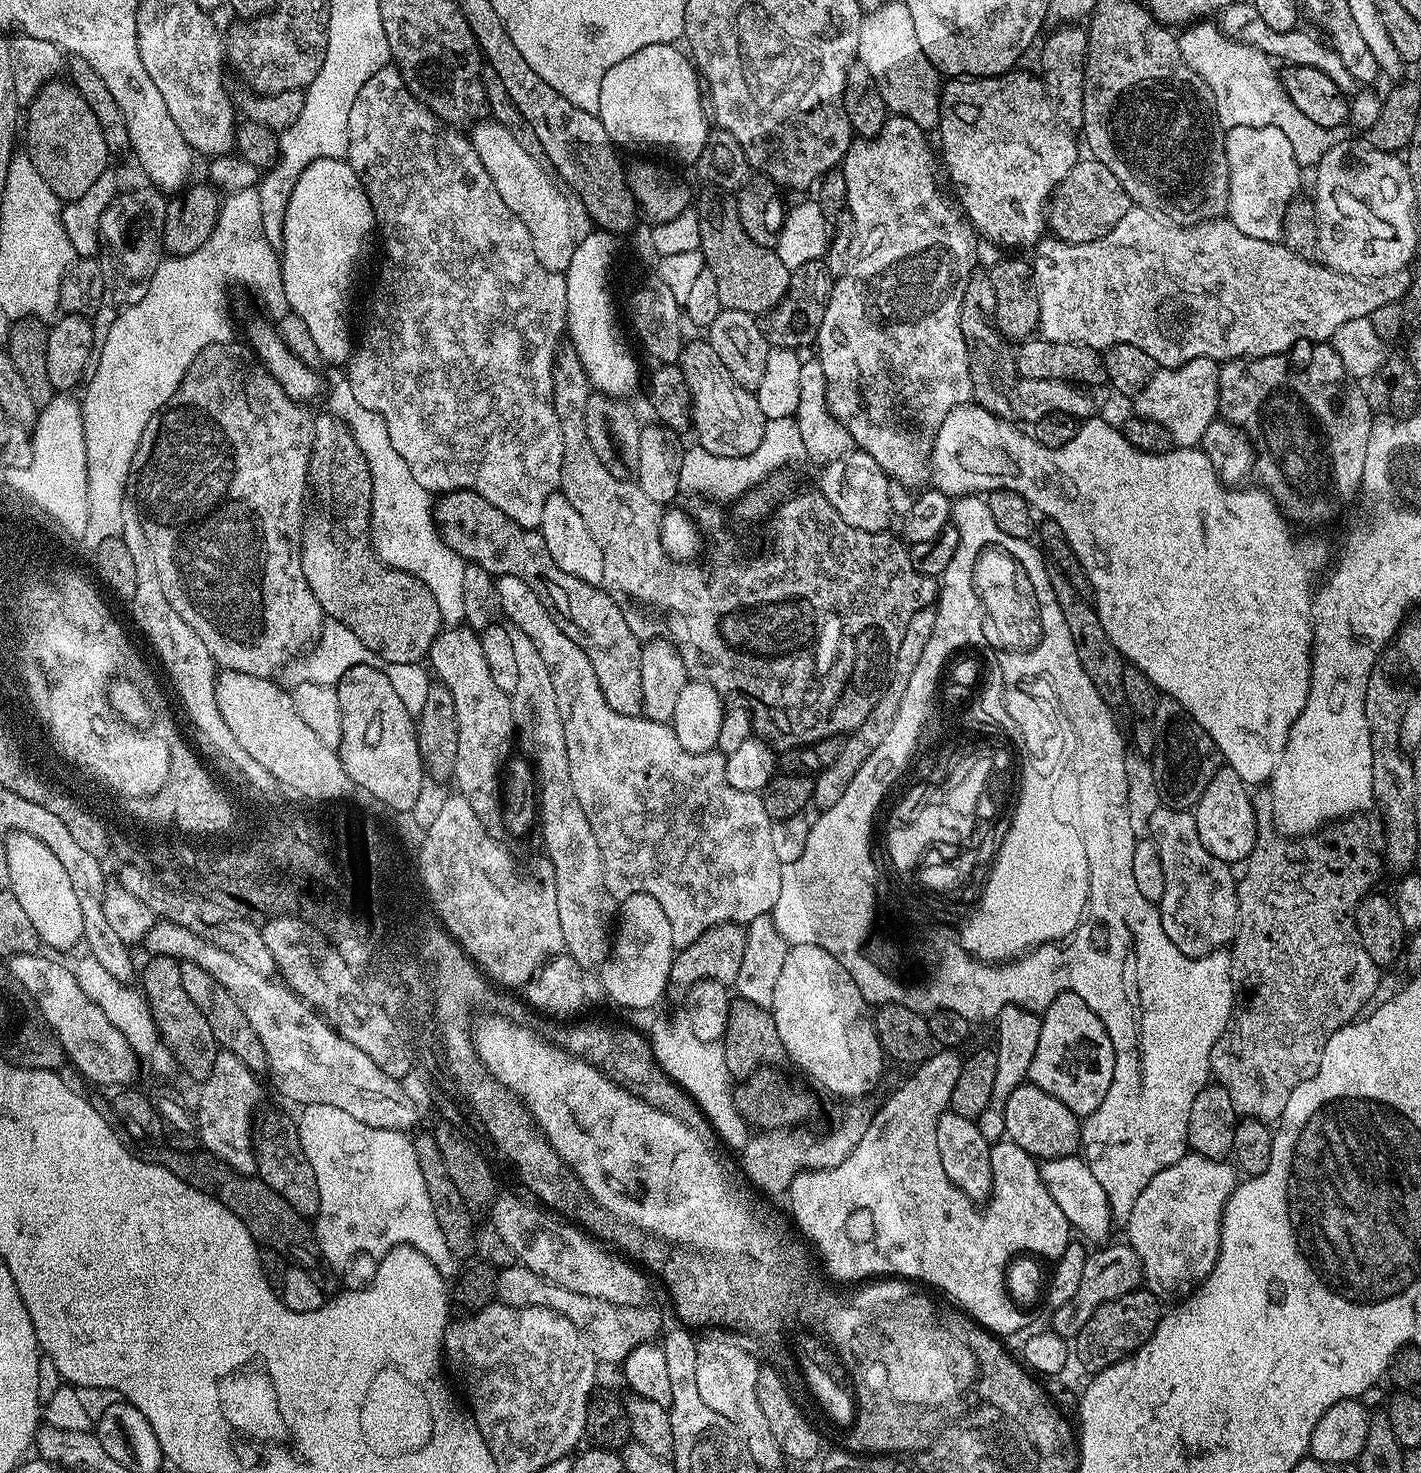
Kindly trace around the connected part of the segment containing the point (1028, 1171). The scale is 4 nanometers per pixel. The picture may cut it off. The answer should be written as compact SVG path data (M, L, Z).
M1007 1004L1005 1008L1000 1009L994 1017L994 1025L996 1024L996 1044L994 1043L994 1051L998 1058L998 1071L994 1074L994 1090L992 1091L992 1103L981 1114L979 1118L980 1129L982 1134L989 1142L994 1142L990 1146L990 1168L992 1192L1000 1192L1000 1196L1004 1196L1004 1200L1040 1200L1040 1204L1053 1204L1054 1200L1046 1190L1045 1184L1041 1180L1039 1163L1036 1158L1027 1154L1026 1150L1022 1150L1014 1141L1001 1137L1004 1136L1004 1103L1006 1098L1010 1098L1010 1094L1014 1094L1014 1090L1022 1083L1028 1080L1028 1071L1030 1070L1030 1062L1034 1058L1034 1050L1038 1050L1038 1034L1040 1033L1040 1016L1035 1012L1019 1008L1017 1004Z

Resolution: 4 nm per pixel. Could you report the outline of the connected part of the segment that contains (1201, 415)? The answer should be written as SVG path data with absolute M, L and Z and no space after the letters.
M1194 358L1177 368L1160 368L1154 378L1136 393L1137 417L1158 422L1170 430L1173 445L1182 448L1195 448L1200 444L1206 426L1218 419L1220 410L1220 387L1218 386L1217 361L1210 358Z

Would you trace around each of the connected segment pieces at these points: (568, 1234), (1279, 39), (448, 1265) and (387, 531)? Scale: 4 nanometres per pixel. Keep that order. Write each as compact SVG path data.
M500 1194L490 1205L491 1227L502 1236L519 1263L552 1284L597 1302L634 1308L647 1301L644 1299L648 1296L648 1284L644 1281L643 1271L635 1272L636 1268L623 1255L611 1256L603 1243L597 1242L575 1223L545 1210L539 1203L531 1203L527 1204L520 1196Z
M1248 2L1248 4L1229 3L1228 7L1223 9L1223 16L1222 31L1225 35L1233 37L1243 44L1252 44L1258 50L1264 52L1265 55L1275 58L1277 61L1280 59L1288 64L1314 66L1326 73L1340 87L1341 92L1348 94L1353 91L1354 81L1350 70L1346 70L1346 66L1342 66L1342 58L1338 58L1338 54L1333 52L1327 43L1322 44L1315 40L1310 33L1300 32L1301 30L1291 32L1270 30L1270 26L1266 26L1266 22L1262 22L1262 18L1258 18L1258 10L1255 3L1252 2Z
M309 1104L301 1112L304 1113L298 1116L298 1127L302 1150L318 1182L320 1205L314 1217L314 1231L323 1263L344 1268L363 1252L379 1258L399 1244L409 1244L426 1254L441 1275L451 1277L458 1260L452 1255L450 1246L446 1246L442 1230L438 1230L438 1218L434 1218L434 1206L430 1206L430 1194L426 1194L426 1182L412 1140L402 1132L366 1126L358 1122L358 1118L350 1118L346 1110L338 1110L335 1106Z
M347 382L332 392L331 415L348 425L358 442L358 450L362 450L362 458L366 458L366 466L370 466L372 478L372 548L376 557L391 568L397 568L418 578L434 594L441 606L452 604L453 621L464 620L466 607L462 602L462 578L466 562L454 550L444 545L444 539L436 529L433 493L426 491L418 482L414 482L414 474L410 474L410 466L402 462L402 454L394 450L390 442L390 434L386 434L386 422L374 410L366 410L366 406L354 398L354 390L350 390Z

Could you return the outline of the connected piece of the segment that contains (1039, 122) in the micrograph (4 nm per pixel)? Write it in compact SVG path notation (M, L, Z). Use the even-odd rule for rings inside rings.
M1020 71L1005 72L1002 76L949 79L940 93L939 151L943 167L944 164L948 167L949 178L960 187L959 203L973 229L983 239L985 236L1004 248L1031 249L1045 235L1046 209L1052 193L1076 165L1078 153L1076 140L1058 119L1043 79Z

